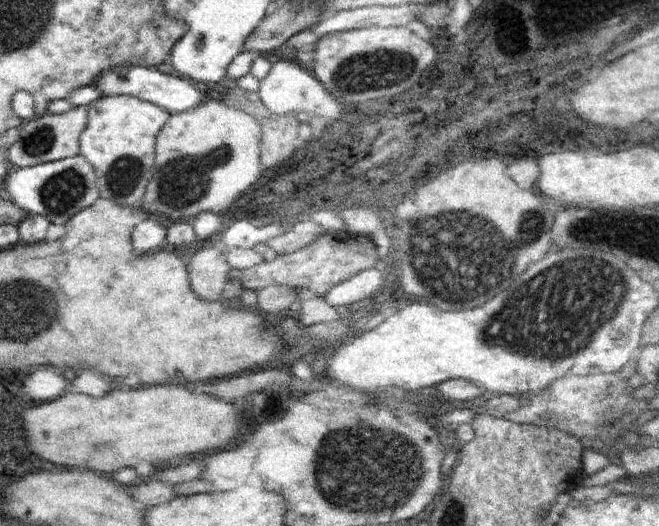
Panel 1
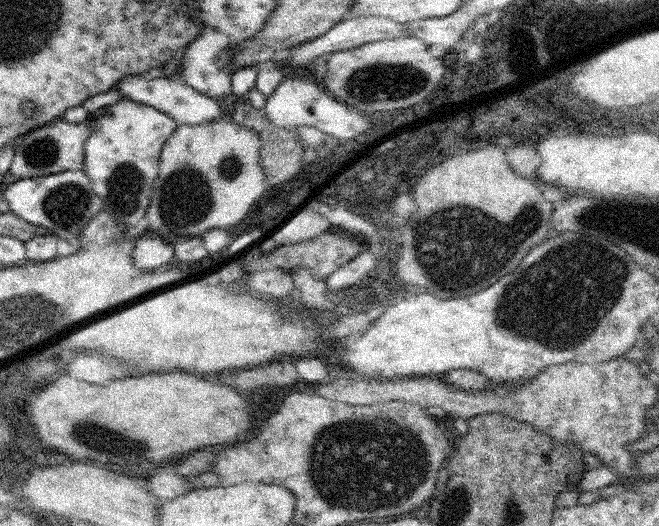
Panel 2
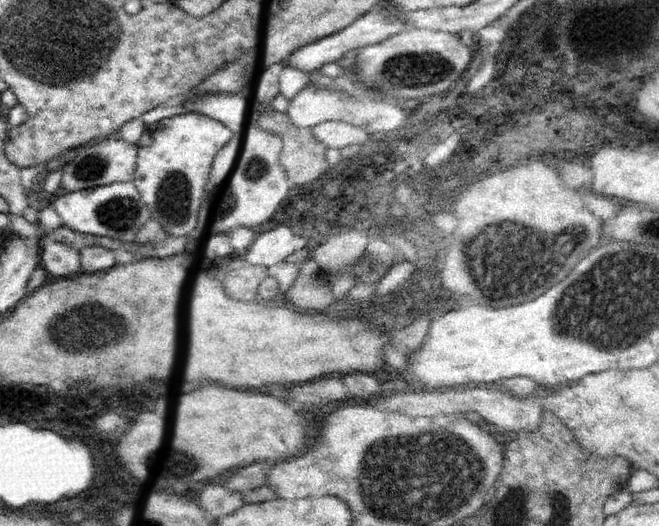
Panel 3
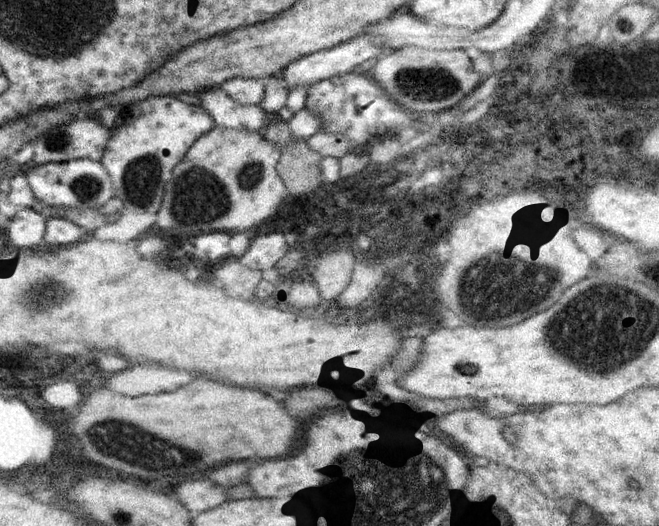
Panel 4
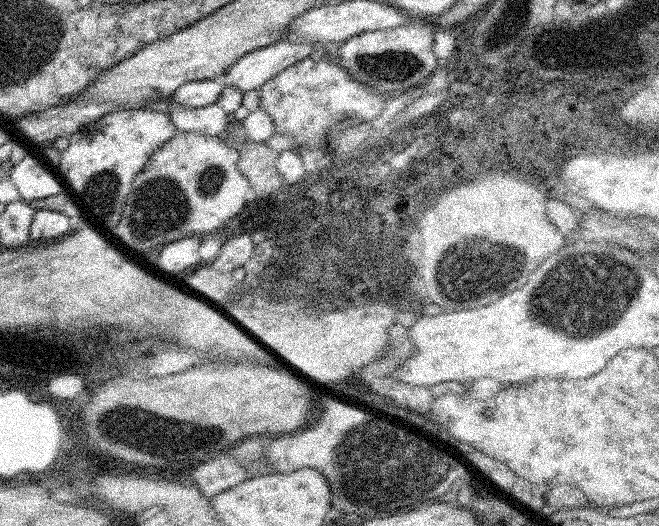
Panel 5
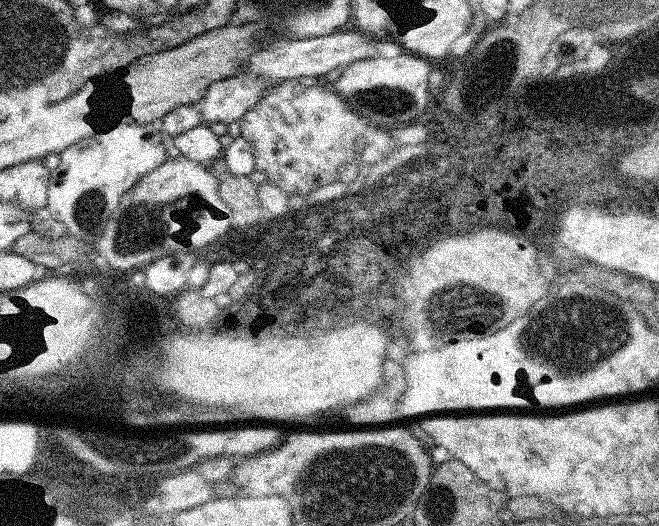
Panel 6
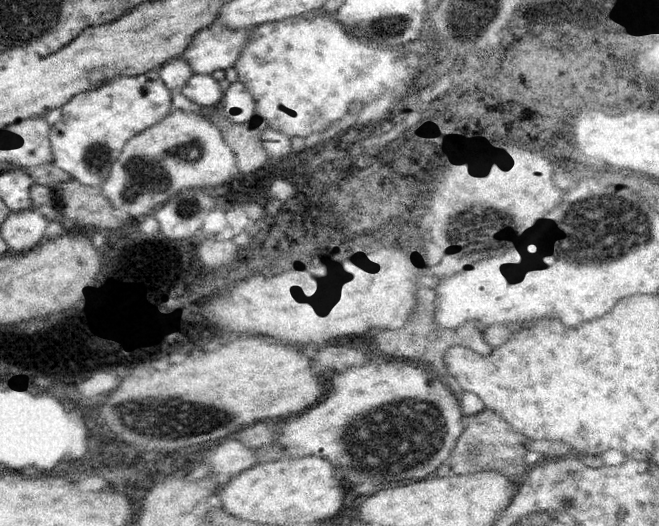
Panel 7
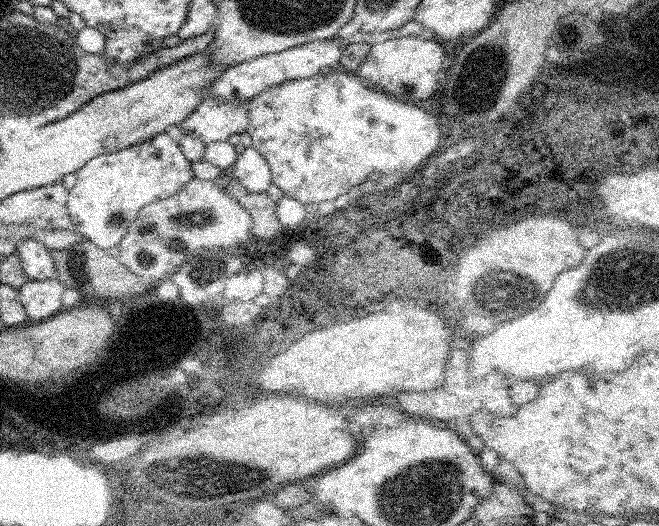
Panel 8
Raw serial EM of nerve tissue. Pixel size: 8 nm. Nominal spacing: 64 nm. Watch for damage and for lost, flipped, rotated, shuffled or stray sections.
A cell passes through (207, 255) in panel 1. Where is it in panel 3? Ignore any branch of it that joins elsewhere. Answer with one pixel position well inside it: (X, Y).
(243, 285)

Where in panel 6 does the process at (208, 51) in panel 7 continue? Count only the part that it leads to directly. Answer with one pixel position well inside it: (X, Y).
(228, 101)

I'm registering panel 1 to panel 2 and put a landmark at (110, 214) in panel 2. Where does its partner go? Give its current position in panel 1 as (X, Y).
(103, 200)

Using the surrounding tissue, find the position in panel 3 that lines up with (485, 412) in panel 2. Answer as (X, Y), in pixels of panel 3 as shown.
(532, 420)

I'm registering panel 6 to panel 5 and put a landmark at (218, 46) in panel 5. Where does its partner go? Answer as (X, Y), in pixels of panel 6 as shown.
(209, 68)

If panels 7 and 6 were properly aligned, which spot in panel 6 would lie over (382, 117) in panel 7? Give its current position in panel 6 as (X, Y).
(379, 193)

